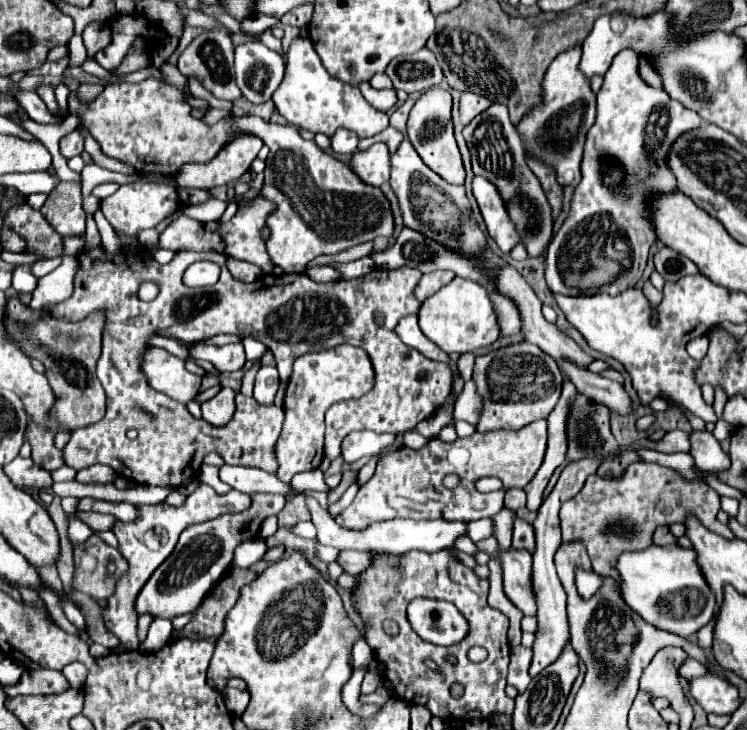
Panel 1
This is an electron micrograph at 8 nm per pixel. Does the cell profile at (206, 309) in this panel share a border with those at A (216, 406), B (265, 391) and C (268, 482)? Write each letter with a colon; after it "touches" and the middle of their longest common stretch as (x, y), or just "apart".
A: touches (228, 421)
B: touches (260, 403)
C: touches (250, 466)

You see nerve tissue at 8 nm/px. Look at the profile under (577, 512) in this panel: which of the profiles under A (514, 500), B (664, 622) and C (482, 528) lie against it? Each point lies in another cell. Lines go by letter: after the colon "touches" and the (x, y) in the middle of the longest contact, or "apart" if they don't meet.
A: apart
B: touches (629, 550)
C: apart

